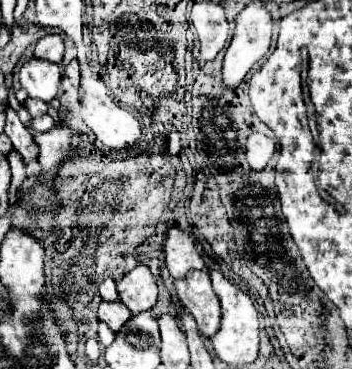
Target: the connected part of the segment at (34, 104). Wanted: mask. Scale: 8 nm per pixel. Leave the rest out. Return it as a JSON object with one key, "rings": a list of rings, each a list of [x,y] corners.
{"rings":[[[27,98],[25,102],[23,102],[23,106],[27,108],[27,112],[35,118],[35,116],[41,116],[41,114],[45,114],[47,112],[47,104],[43,102],[43,100],[35,100],[35,98]]]}

